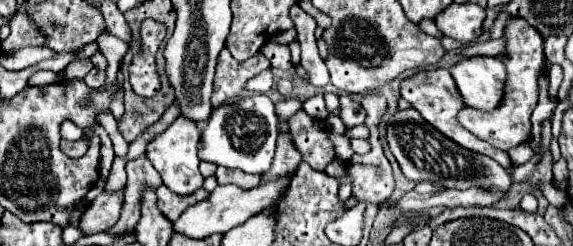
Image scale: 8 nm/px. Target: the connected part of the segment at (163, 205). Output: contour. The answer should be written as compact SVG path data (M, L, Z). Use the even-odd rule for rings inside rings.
M164 184L156 190L156 196L158 196L158 210L170 220L170 222L176 222L178 216L194 202L200 202L208 196L208 192L204 188L198 188L194 194L188 194L188 196L180 196L180 194L174 194L172 190L168 190Z

